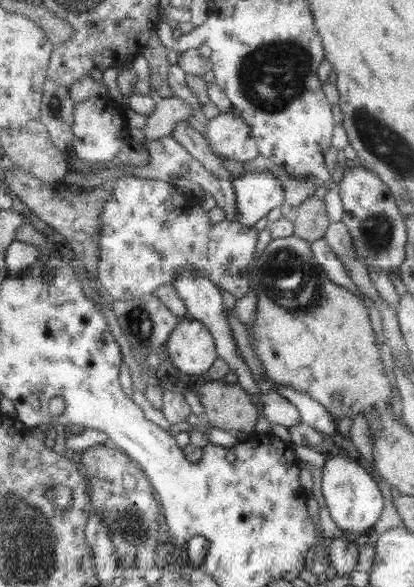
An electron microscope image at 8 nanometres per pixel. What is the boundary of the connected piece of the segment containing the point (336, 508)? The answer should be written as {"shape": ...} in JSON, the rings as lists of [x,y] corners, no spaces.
{"shape":[[[339,456],[331,458],[324,464],[321,489],[328,506],[330,516],[336,526],[346,534],[361,534],[375,526],[383,514],[383,494],[375,478],[357,462]]]}

